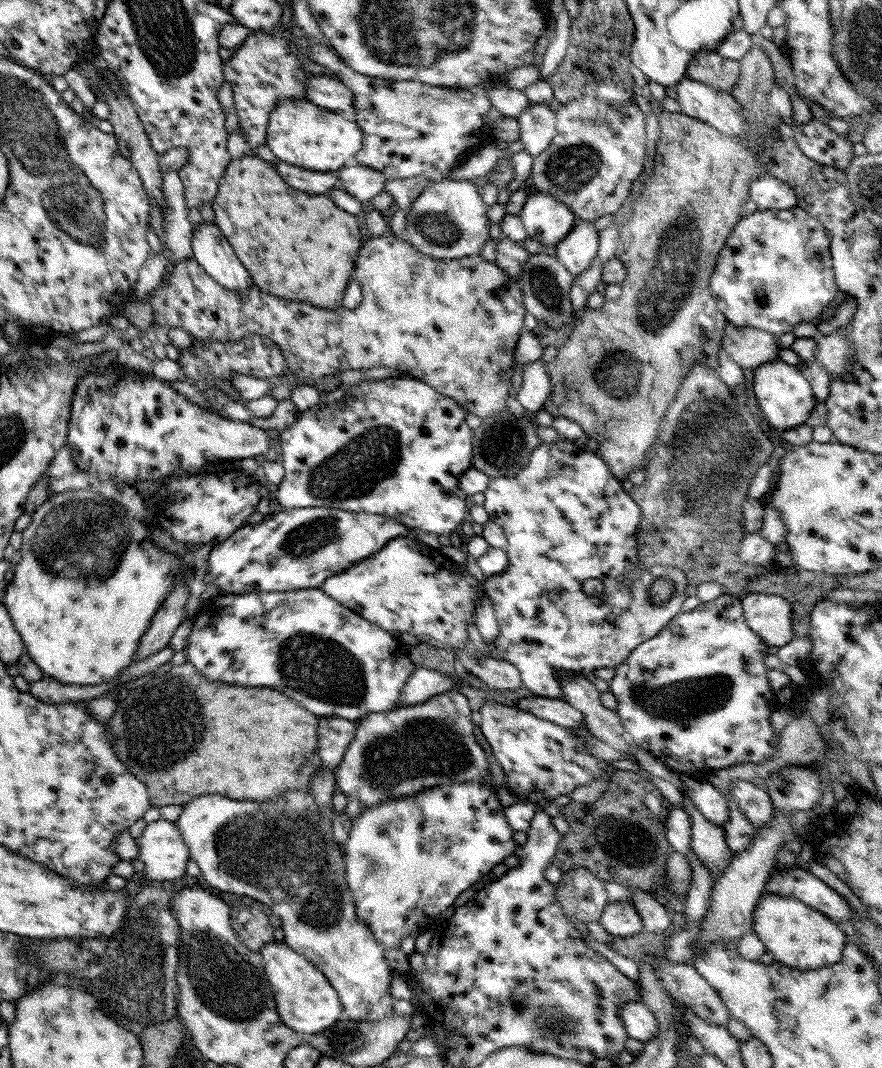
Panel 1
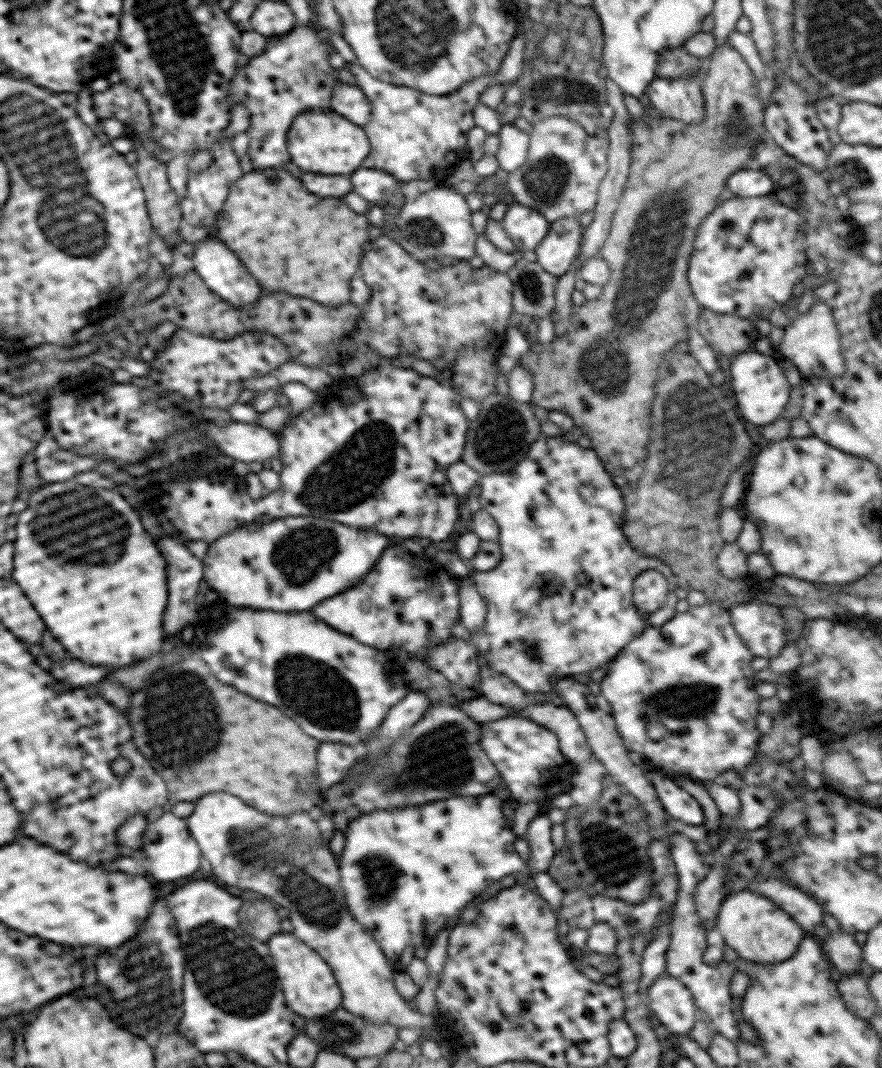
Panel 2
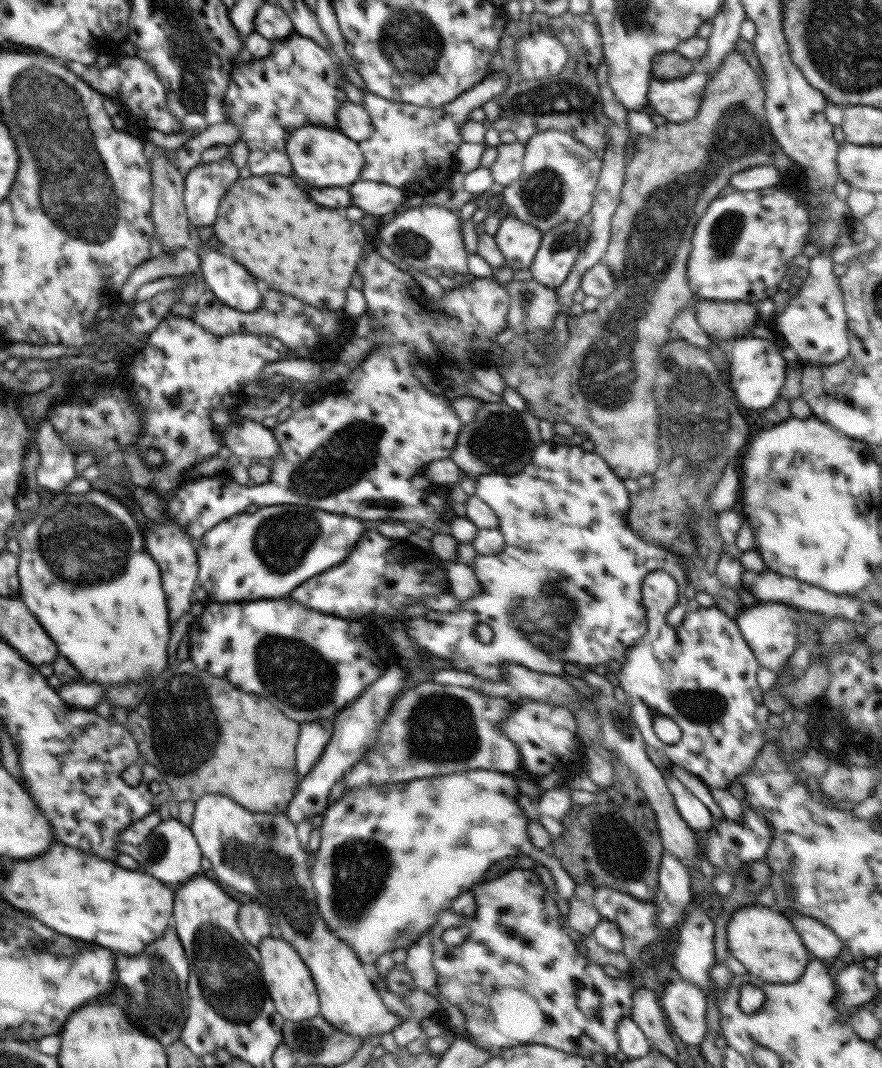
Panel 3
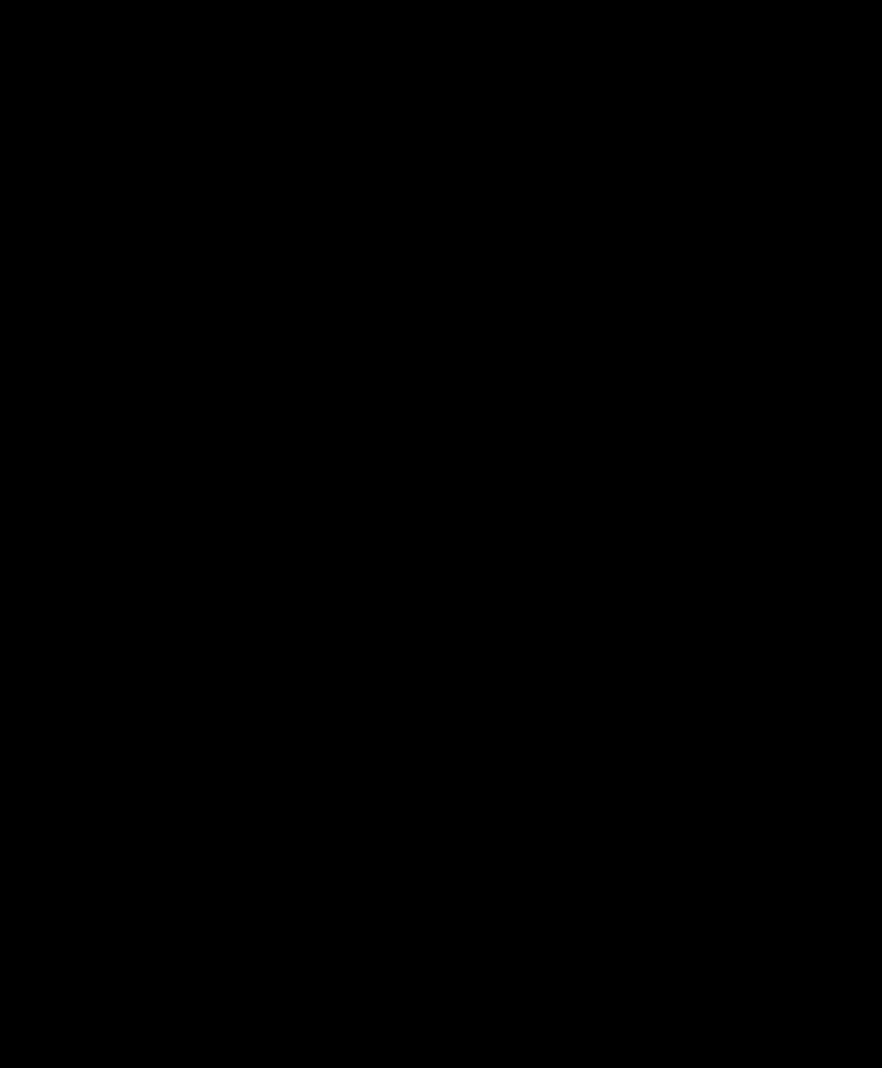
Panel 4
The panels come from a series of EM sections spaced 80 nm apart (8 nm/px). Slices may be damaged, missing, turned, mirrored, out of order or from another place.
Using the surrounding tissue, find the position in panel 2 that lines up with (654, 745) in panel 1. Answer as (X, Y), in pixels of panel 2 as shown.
(643, 752)

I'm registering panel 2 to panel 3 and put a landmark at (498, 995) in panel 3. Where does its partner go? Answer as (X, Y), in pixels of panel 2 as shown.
(500, 1008)

